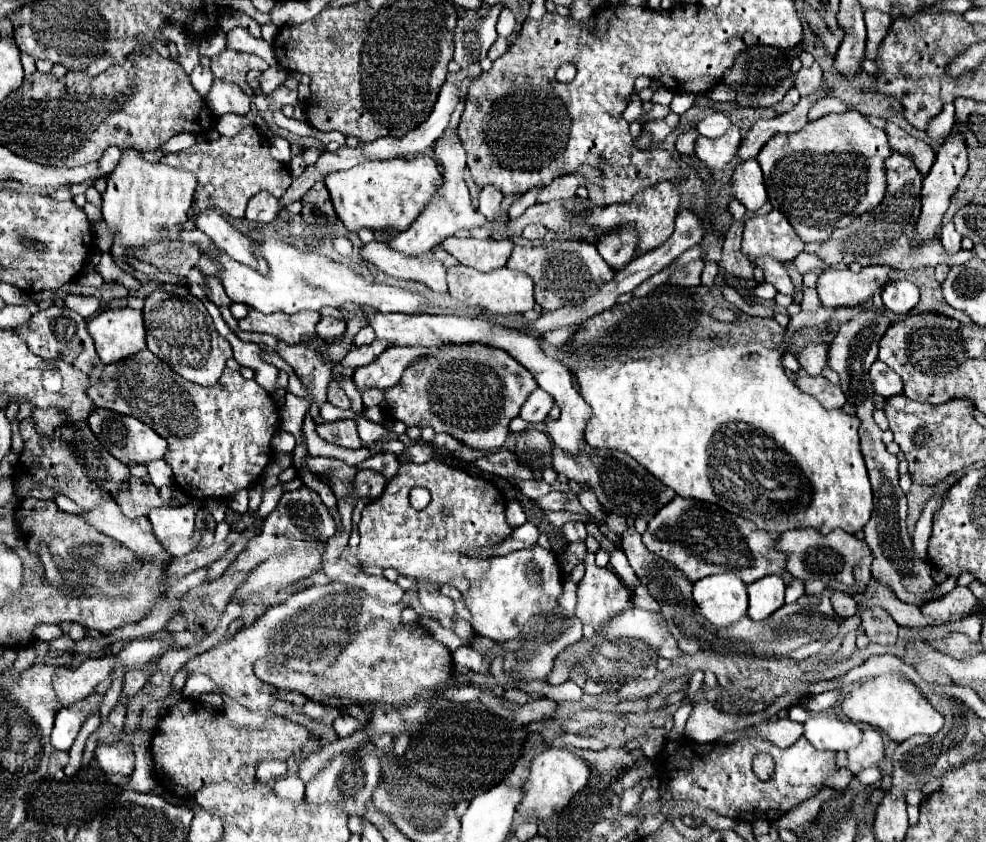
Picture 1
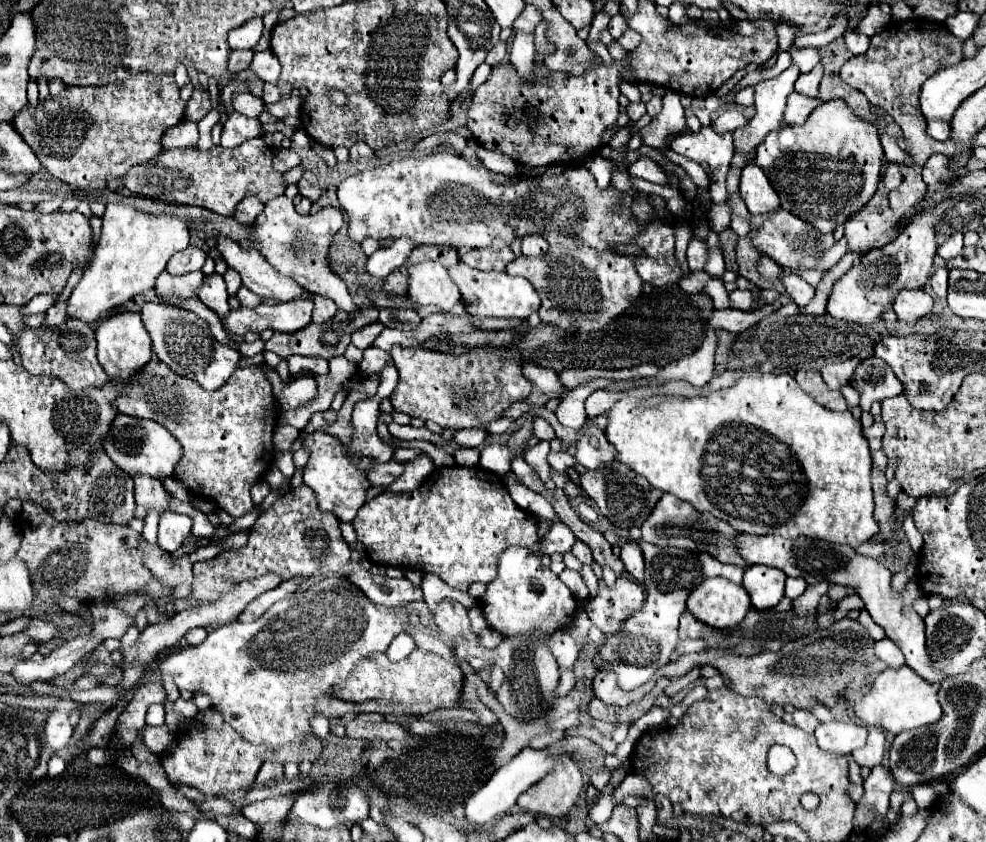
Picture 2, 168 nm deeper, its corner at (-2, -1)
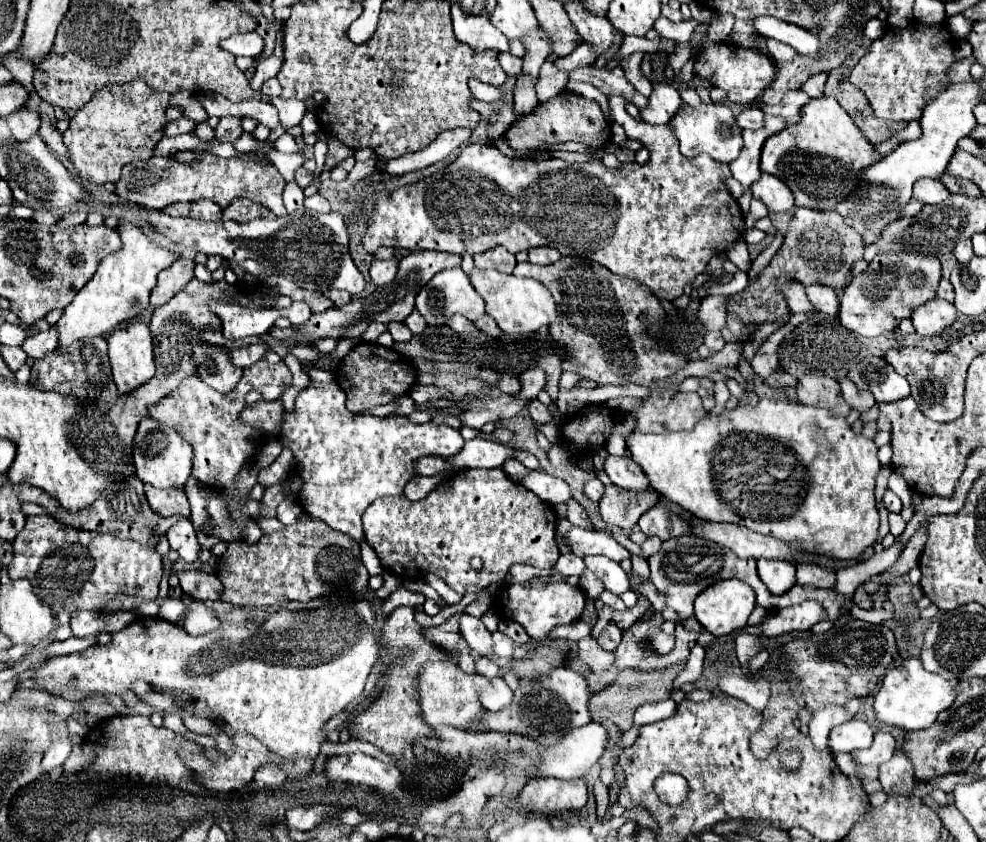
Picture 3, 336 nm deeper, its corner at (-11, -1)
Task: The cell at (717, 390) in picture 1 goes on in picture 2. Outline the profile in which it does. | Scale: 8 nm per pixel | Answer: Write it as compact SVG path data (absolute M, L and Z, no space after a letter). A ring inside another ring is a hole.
M745 365L741 367L741 379L733 387L725 387L719 391L711 391L707 395L697 397L675 397L659 405L643 405L643 397L631 397L623 393L623 397L607 411L607 427L605 435L607 441L615 447L617 459L629 465L633 471L643 475L653 487L663 489L665 493L673 493L675 497L691 503L699 511L711 511L719 519L727 519L735 529L751 535L767 535L775 533L781 537L795 537L807 535L813 539L825 539L829 543L847 543L851 547L859 547L863 541L871 539L879 527L873 519L873 491L871 491L871 451L867 439L861 433L861 423L851 415L851 411L829 411L813 401L811 395L799 389L797 381L791 375L775 375L775 373L761 373L759 365ZM783 485L795 485L795 491L777 491Z

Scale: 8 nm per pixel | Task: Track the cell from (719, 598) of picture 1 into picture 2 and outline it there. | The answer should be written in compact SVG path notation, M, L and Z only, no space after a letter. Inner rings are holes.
M723 577L705 579L687 599L687 609L703 623L729 629L743 621L751 609L749 593L743 585L727 581Z

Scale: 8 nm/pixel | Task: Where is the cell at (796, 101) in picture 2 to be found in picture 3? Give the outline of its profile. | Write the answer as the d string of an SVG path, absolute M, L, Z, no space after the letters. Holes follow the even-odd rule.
M796 89L796 91L788 91L782 97L782 101L780 101L778 107L776 105L764 105L764 111L768 115L782 117L786 121L786 125L794 125L800 119L800 107L804 103L808 103L808 101L810 101L810 97L802 89Z

